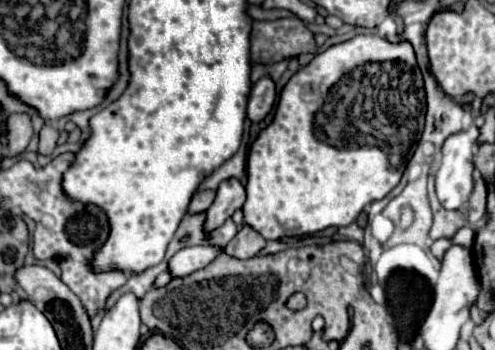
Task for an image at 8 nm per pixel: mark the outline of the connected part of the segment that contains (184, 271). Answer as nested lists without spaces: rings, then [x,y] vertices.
[[[213,245],[185,247],[169,259],[169,273],[171,273],[171,277],[191,275],[193,271],[207,267],[217,255],[219,255],[219,249],[213,247]]]

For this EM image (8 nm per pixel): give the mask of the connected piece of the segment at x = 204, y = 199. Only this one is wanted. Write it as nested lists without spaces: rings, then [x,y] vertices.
[[[201,191],[201,193],[195,193],[193,199],[191,199],[191,205],[189,205],[189,211],[191,211],[191,213],[207,211],[209,205],[213,203],[213,199],[215,199],[215,191]]]

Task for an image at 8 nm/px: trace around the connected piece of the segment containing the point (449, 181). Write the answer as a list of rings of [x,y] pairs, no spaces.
[[[471,125],[465,131],[453,133],[443,143],[443,161],[435,175],[437,197],[445,209],[465,211],[473,191],[473,143],[479,129]]]

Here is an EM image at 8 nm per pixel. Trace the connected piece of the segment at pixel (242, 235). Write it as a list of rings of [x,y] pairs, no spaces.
[[[243,225],[241,231],[229,241],[229,245],[223,251],[237,259],[249,259],[255,257],[263,247],[265,247],[265,239],[249,225]]]

